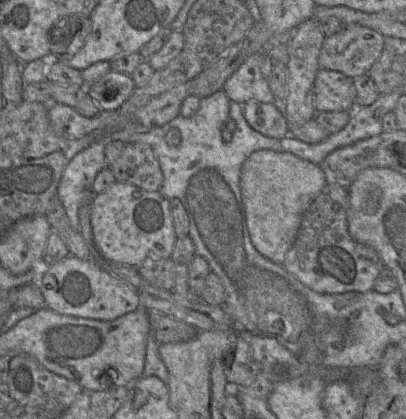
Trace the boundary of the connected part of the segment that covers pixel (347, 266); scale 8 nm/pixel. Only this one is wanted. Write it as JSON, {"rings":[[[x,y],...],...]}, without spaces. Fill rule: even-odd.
{"rings":[[[326,184],[311,202],[290,250],[282,264],[302,284],[321,294],[367,292],[372,290],[384,263],[376,250],[356,242],[349,234],[347,213],[350,197],[347,188]]]}

